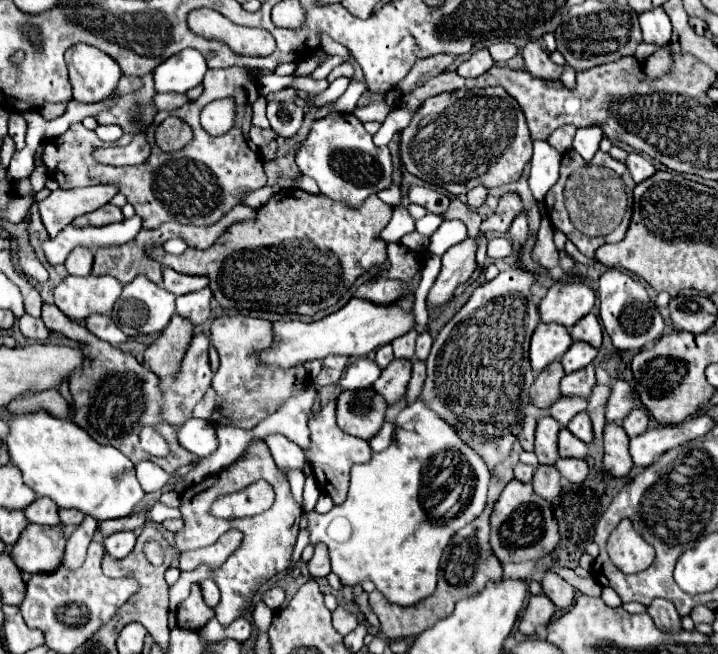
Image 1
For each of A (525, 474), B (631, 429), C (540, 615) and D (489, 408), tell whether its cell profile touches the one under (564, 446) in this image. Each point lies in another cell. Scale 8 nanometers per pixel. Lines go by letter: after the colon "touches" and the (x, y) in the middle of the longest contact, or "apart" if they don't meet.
A: apart
B: apart
C: apart
D: apart

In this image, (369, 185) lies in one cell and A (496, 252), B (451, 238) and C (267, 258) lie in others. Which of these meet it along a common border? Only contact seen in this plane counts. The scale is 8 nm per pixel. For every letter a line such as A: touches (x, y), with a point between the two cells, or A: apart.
A: apart
B: apart
C: touches (347, 202)

